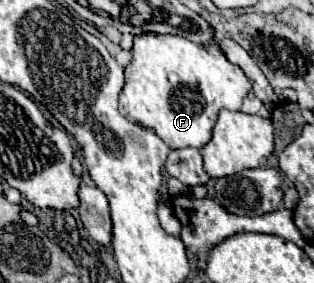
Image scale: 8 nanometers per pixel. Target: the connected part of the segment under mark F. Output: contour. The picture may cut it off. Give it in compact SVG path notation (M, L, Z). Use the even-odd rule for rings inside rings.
M136 35L132 61L124 73L126 85L120 93L120 113L152 129L170 149L204 147L212 137L218 111L240 111L242 99L252 89L244 71L230 63L220 49L196 45L178 35Z

